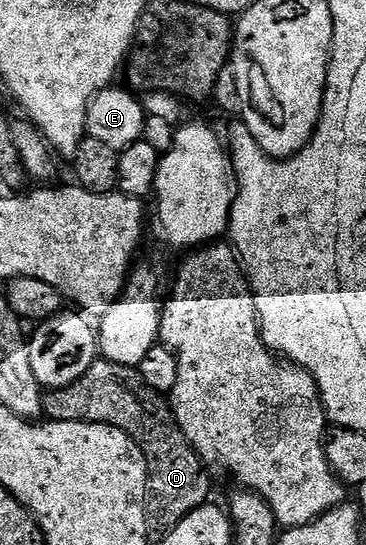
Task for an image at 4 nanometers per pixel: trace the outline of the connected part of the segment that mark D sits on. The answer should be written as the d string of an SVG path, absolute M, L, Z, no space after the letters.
M97 357L69 387L53 390L45 398L44 409L52 421L78 421L79 423L109 423L128 432L150 460L150 523L153 528L171 529L194 509L205 506L208 499L208 475L205 464L187 439L180 434L171 418L160 420L164 411L156 407L152 415L136 400L128 387L140 387L142 380L137 368L123 367L110 360Z

